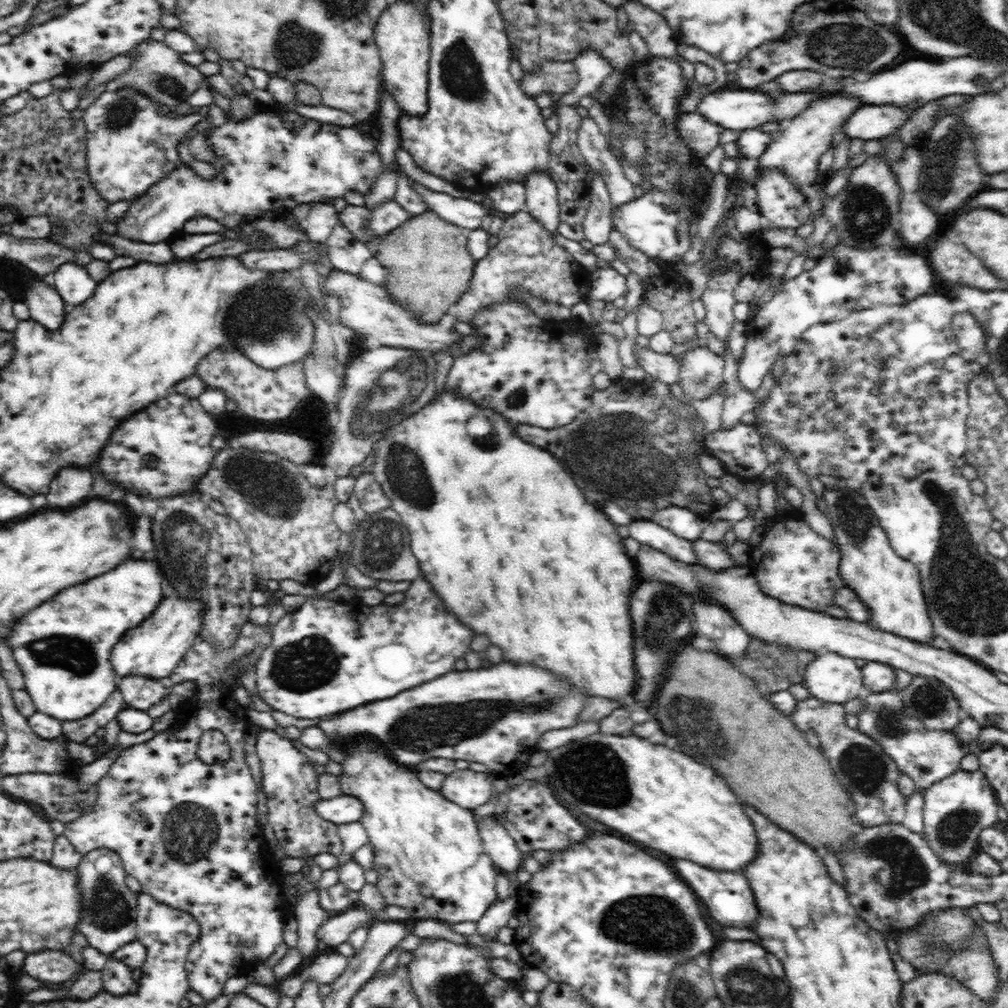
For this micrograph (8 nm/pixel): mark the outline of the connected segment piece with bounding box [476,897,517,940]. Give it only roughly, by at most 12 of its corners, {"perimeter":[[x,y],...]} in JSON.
{"perimeter":[[497,898],[477,920],[480,935],[497,933],[514,916],[517,901]]}

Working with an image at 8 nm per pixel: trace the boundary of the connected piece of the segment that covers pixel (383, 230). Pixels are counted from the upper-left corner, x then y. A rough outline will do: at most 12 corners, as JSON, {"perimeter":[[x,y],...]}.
{"perimeter":[[392,199],[372,210],[370,231],[380,239],[411,214]]}

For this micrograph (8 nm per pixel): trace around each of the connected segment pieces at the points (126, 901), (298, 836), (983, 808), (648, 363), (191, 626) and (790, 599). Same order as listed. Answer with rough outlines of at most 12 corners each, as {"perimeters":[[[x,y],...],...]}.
{"perimeters":[[[83,855],[77,930],[109,956],[136,941],[138,893],[120,855]],[[275,730],[256,754],[268,821],[286,855],[342,852],[318,773]],[[980,769],[924,792],[922,837],[966,868],[979,834],[1000,823]],[[634,346],[646,374],[664,384],[678,383],[680,358]],[[172,594],[112,647],[117,681],[170,677],[206,603]],[[775,515],[749,550],[766,596],[820,613],[846,587],[835,542]]]}

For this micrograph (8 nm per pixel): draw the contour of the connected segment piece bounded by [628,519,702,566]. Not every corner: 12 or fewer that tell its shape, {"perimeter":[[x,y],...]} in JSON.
{"perimeter":[[635,519],[629,536],[677,561],[702,566],[691,540],[652,520]]}

